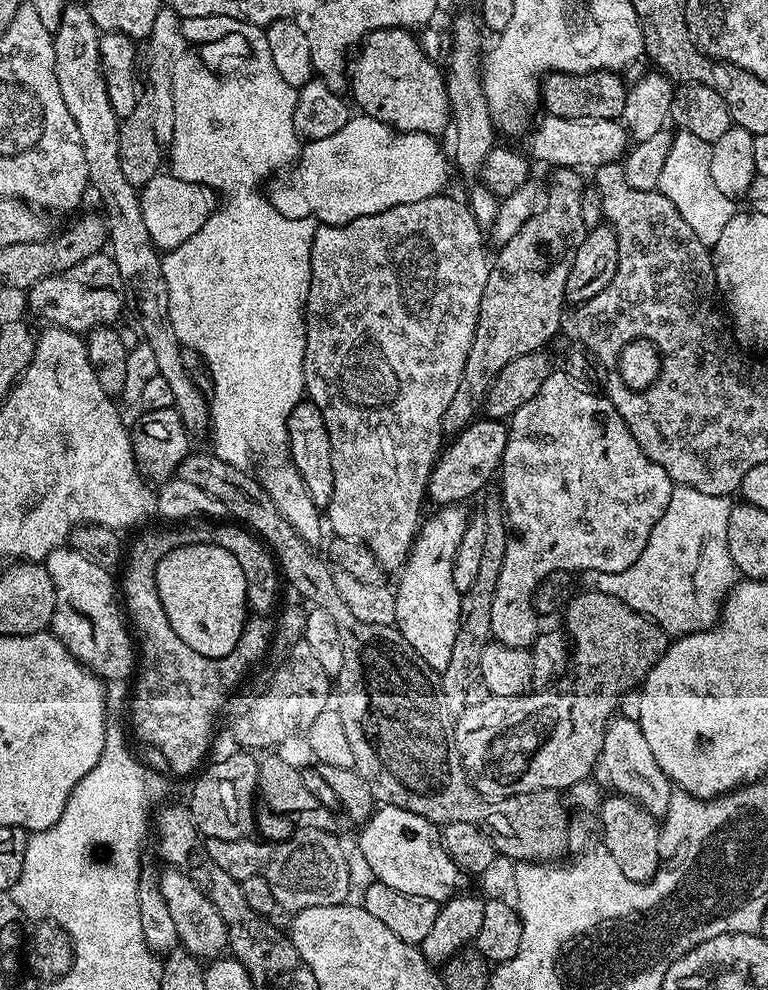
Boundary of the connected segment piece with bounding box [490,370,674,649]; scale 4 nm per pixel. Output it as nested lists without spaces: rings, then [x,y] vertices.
[[[553,370],[546,378],[546,382],[542,382],[542,390],[538,390],[538,394],[534,394],[534,398],[530,398],[530,402],[526,402],[526,406],[519,408],[507,421],[508,441],[506,450],[502,454],[498,484],[500,480],[500,490],[504,494],[502,495],[502,507],[506,513],[506,523],[511,536],[506,546],[506,558],[502,558],[502,570],[498,570],[498,586],[494,590],[494,603],[490,606],[490,626],[492,627],[492,640],[495,643],[505,644],[511,648],[531,649],[542,628],[533,603],[533,593],[539,586],[540,580],[564,568],[569,570],[594,568],[593,570],[599,573],[624,571],[627,567],[634,566],[634,562],[638,561],[639,556],[646,549],[652,527],[658,522],[658,518],[662,518],[666,506],[670,506],[674,485],[666,474],[666,470],[662,470],[662,466],[654,463],[638,446],[634,434],[630,434],[626,422],[620,417],[618,410],[607,395],[595,396],[594,393],[595,391],[587,388],[579,388],[562,370]]]

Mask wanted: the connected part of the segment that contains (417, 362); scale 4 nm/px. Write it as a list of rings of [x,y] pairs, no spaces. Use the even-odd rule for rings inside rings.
[[[437,194],[435,196],[427,196],[427,198],[412,203],[402,203],[396,207],[392,207],[388,211],[379,212],[378,215],[359,216],[354,222],[341,225],[319,225],[315,230],[313,238],[313,248],[311,252],[311,285],[309,286],[309,296],[306,301],[306,342],[305,342],[305,368],[304,386],[306,389],[307,399],[313,401],[320,407],[322,418],[326,422],[326,430],[330,434],[330,446],[332,447],[332,465],[334,466],[334,490],[332,497],[326,502],[326,524],[335,535],[342,538],[350,538],[354,542],[364,544],[372,551],[374,558],[378,558],[378,562],[384,567],[385,573],[396,574],[404,567],[404,563],[408,561],[408,556],[412,552],[412,543],[416,541],[416,533],[422,523],[422,515],[420,516],[420,507],[426,504],[426,493],[428,491],[428,479],[432,473],[432,468],[436,464],[436,457],[442,451],[442,443],[440,444],[440,436],[445,435],[444,427],[442,426],[442,418],[446,414],[446,408],[450,406],[450,398],[454,398],[454,394],[458,390],[458,382],[460,376],[465,370],[466,358],[469,356],[470,346],[473,344],[473,334],[477,330],[478,310],[481,309],[482,293],[486,288],[486,278],[489,277],[490,258],[486,256],[484,250],[484,230],[480,228],[480,220],[475,217],[469,205],[463,200],[460,201],[449,194]]]

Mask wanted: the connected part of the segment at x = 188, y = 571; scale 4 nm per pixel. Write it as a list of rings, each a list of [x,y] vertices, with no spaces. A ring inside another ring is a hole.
[[[189,548],[168,556],[168,560],[160,564],[158,598],[162,598],[162,604],[166,606],[166,616],[172,617],[180,636],[188,644],[192,644],[192,647],[200,649],[200,652],[209,652],[209,655],[220,655],[231,648],[240,630],[241,620],[248,620],[250,616],[246,574],[242,572],[236,553],[228,549],[222,552],[219,548]]]

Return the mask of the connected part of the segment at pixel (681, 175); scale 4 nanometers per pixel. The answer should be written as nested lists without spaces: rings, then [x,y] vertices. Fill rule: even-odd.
[[[685,135],[683,139],[684,143],[679,140],[673,143],[665,158],[657,190],[682,213],[700,242],[712,248],[718,242],[720,231],[730,222],[730,218],[736,216],[738,206],[735,206],[735,199],[722,194],[710,178],[711,145],[690,135]]]

